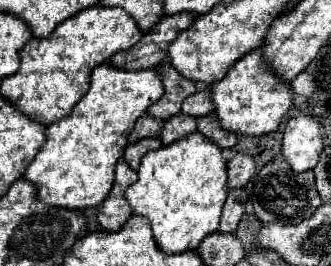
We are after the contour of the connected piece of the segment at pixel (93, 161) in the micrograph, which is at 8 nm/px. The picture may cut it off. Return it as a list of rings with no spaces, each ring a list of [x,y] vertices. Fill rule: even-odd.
[[[110,65],[94,67],[88,93],[74,105],[70,115],[46,127],[46,145],[22,175],[22,179],[34,183],[38,201],[66,209],[98,207],[112,189],[114,167],[124,155],[126,137],[134,121],[160,95],[162,81],[156,69],[120,71]]]

